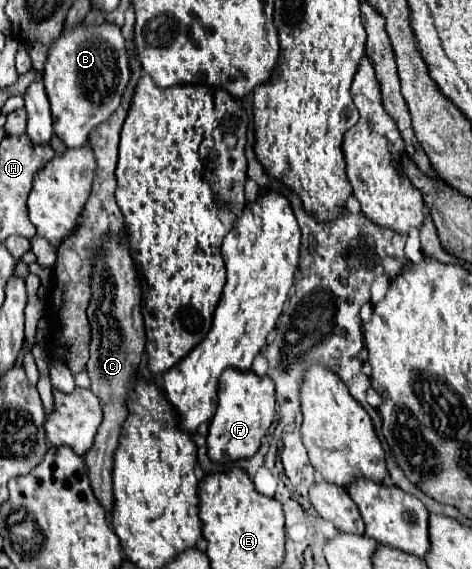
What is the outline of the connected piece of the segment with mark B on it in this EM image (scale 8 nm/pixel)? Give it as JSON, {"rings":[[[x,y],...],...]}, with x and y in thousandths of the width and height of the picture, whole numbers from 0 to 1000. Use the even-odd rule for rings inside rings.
{"rings":[[[218,40],[210,47],[163,44],[150,54],[133,54],[108,79],[91,121],[91,146],[108,181],[117,237],[146,262],[176,258],[189,234],[252,188],[273,132],[265,65],[252,47]]]}

